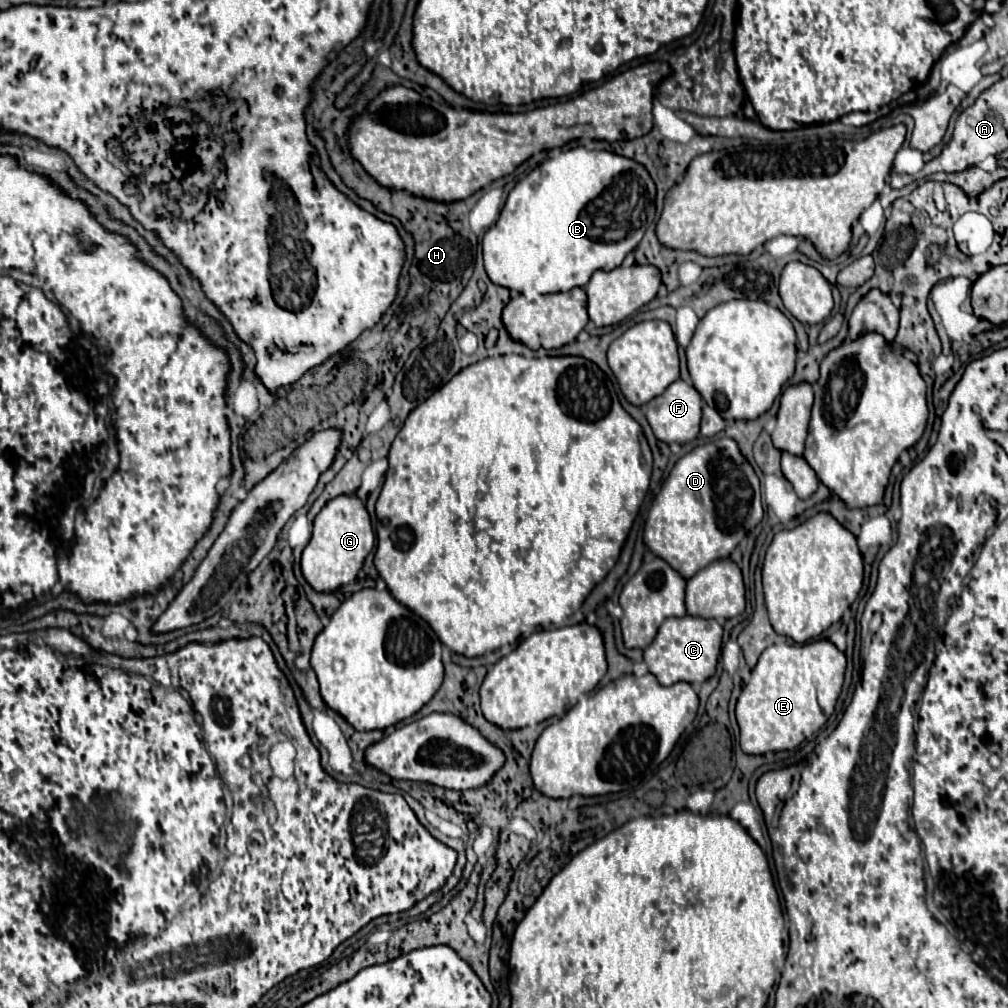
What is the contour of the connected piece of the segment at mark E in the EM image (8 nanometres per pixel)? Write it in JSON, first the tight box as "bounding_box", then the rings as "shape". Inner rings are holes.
{"bounding_box":[735,640,845,754],"shape":[[[829,640],[773,644],[763,650],[735,706],[745,754],[791,750],[819,730],[833,714],[843,686],[845,654]]]}

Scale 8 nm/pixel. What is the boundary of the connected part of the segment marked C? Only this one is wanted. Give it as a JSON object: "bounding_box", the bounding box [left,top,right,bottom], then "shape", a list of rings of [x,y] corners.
{"bounding_box":[643,616,723,686],"shape":[[[683,616],[683,618],[667,618],[655,640],[645,648],[643,660],[647,662],[647,668],[663,686],[671,686],[679,680],[683,682],[703,682],[715,674],[719,652],[721,652],[721,638],[723,628],[713,618],[701,618],[701,616]]]}

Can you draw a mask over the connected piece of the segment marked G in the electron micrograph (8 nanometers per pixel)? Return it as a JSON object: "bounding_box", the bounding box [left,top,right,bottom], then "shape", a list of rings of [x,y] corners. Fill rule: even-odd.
{"bounding_box":[301,494,375,592],"shape":[[[343,494],[341,498],[329,500],[317,518],[313,520],[313,538],[303,550],[301,570],[305,580],[319,592],[333,592],[339,586],[355,580],[363,566],[365,556],[375,546],[375,532],[371,526],[371,516],[363,502],[355,494]]]}

